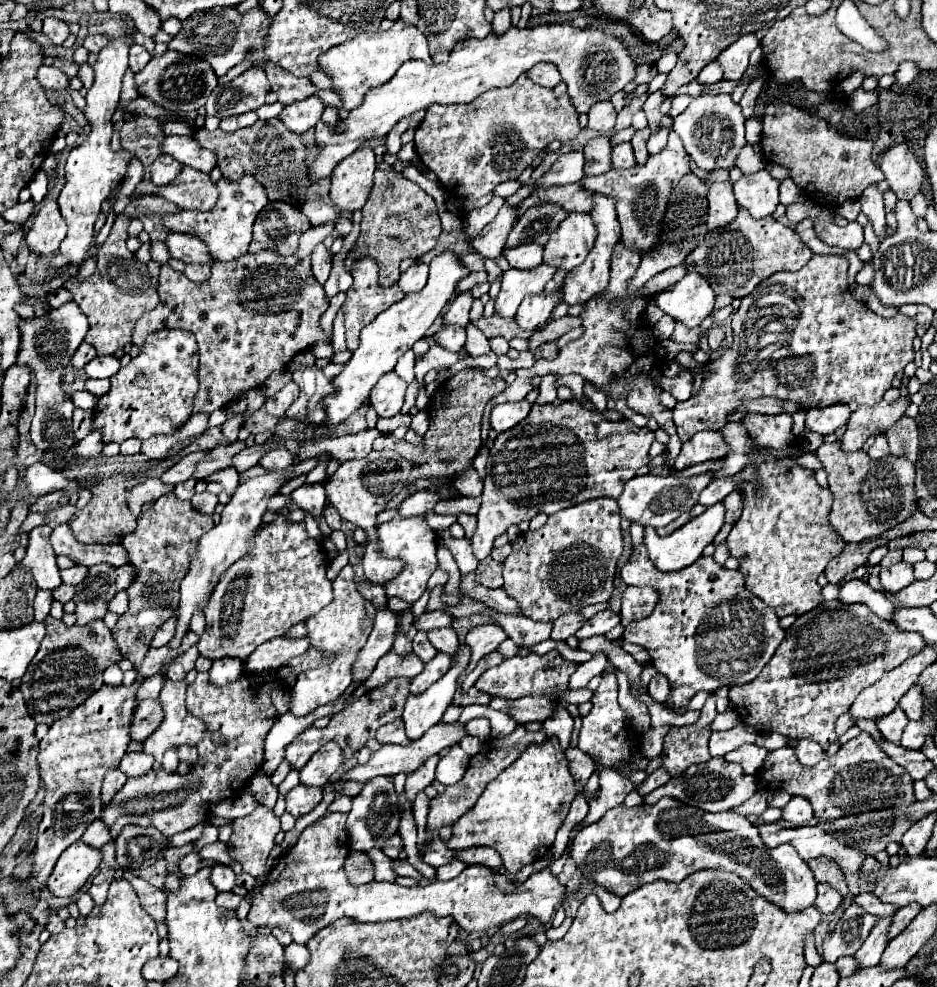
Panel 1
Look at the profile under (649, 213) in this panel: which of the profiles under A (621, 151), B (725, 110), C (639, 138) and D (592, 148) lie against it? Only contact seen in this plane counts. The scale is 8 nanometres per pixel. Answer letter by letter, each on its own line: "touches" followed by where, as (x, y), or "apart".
A: touches (625, 167)
B: touches (682, 143)
C: touches (643, 162)
D: touches (599, 174)

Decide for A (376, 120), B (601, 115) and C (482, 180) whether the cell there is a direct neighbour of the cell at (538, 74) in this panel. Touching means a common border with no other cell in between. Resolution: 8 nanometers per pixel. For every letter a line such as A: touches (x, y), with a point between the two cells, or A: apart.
A: touches (552, 64)
B: apart
C: touches (537, 83)

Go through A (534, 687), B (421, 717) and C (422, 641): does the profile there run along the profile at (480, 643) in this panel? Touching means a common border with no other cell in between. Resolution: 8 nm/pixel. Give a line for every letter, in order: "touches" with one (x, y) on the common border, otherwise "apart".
A: touches (479, 660)
B: touches (469, 656)
C: apart

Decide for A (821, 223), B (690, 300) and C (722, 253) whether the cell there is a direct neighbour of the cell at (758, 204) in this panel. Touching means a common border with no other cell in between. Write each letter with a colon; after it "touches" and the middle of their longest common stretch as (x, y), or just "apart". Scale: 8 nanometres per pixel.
A: apart
B: apart
C: touches (751, 216)

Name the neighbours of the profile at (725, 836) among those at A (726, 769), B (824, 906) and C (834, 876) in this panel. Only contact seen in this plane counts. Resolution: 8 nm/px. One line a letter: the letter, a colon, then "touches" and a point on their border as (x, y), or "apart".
A: touches (688, 804)
B: touches (816, 894)
C: touches (811, 871)

